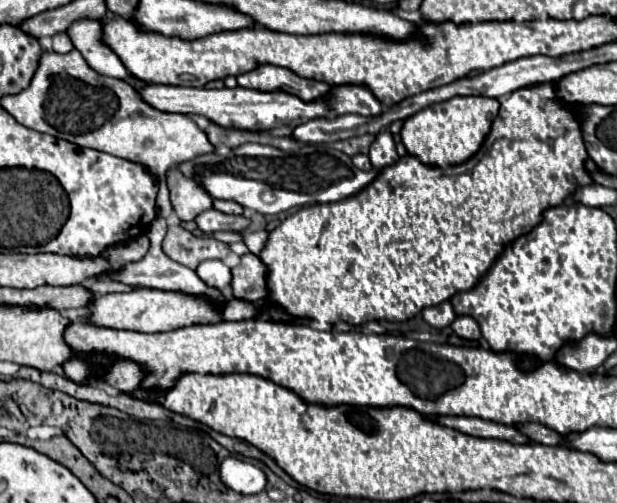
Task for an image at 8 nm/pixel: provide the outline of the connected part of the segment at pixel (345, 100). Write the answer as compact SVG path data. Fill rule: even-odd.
M357 85L335 87L335 95L339 95L339 99L335 99L335 117L345 115L345 113L377 117L383 113L381 103L363 85L361 87L357 87Z

